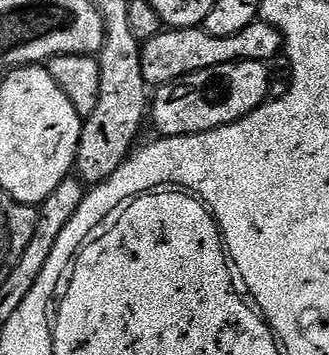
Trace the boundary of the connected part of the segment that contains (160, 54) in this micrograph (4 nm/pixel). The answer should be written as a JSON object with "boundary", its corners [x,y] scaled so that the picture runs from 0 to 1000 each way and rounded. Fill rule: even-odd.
{"boundary":[[[781,59],[757,70],[757,82],[733,82],[733,93],[708,93],[708,104],[635,104],[617,90],[614,73],[535,76],[529,82],[495,82],[483,99],[438,118],[429,132],[429,206],[441,217],[450,248],[480,251],[498,234],[532,234],[550,217],[599,206],[611,194],[647,194],[660,183],[696,183],[733,172],[793,172],[821,180],[824,166],[851,163],[863,141],[860,99],[830,70]]]}

